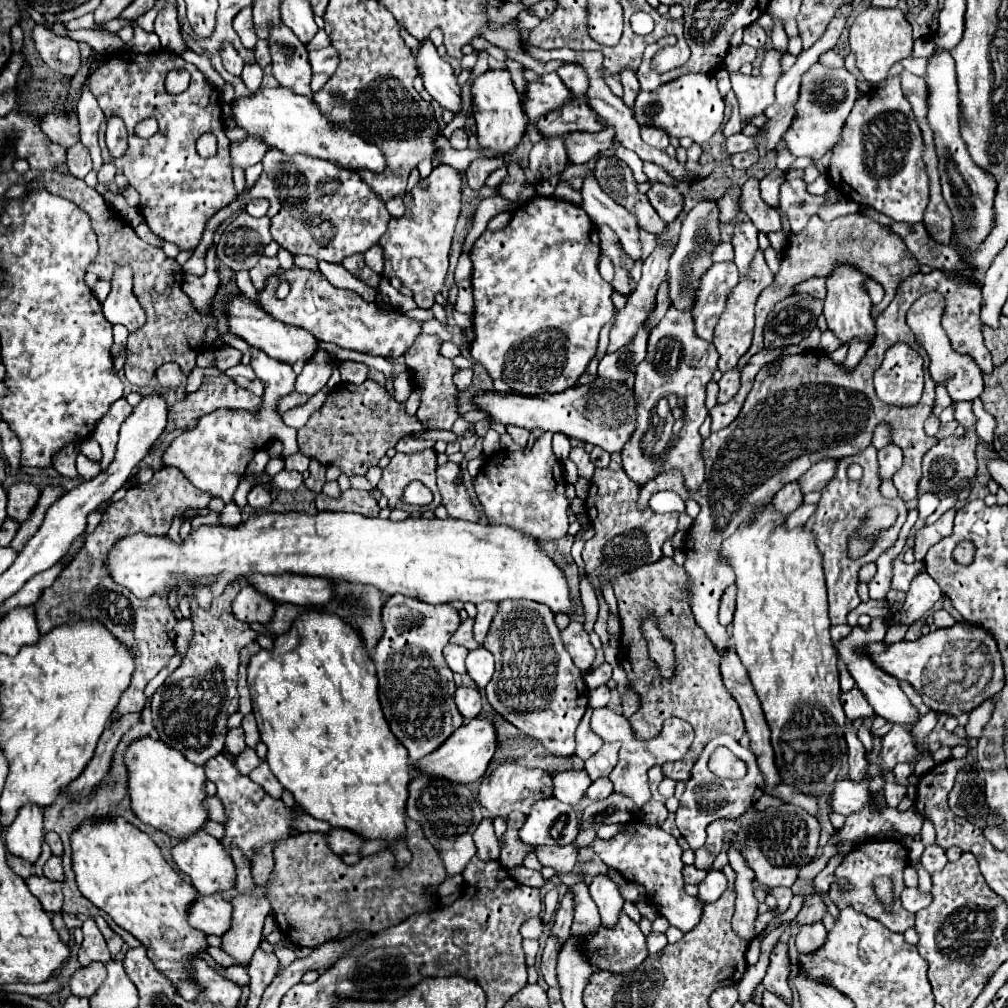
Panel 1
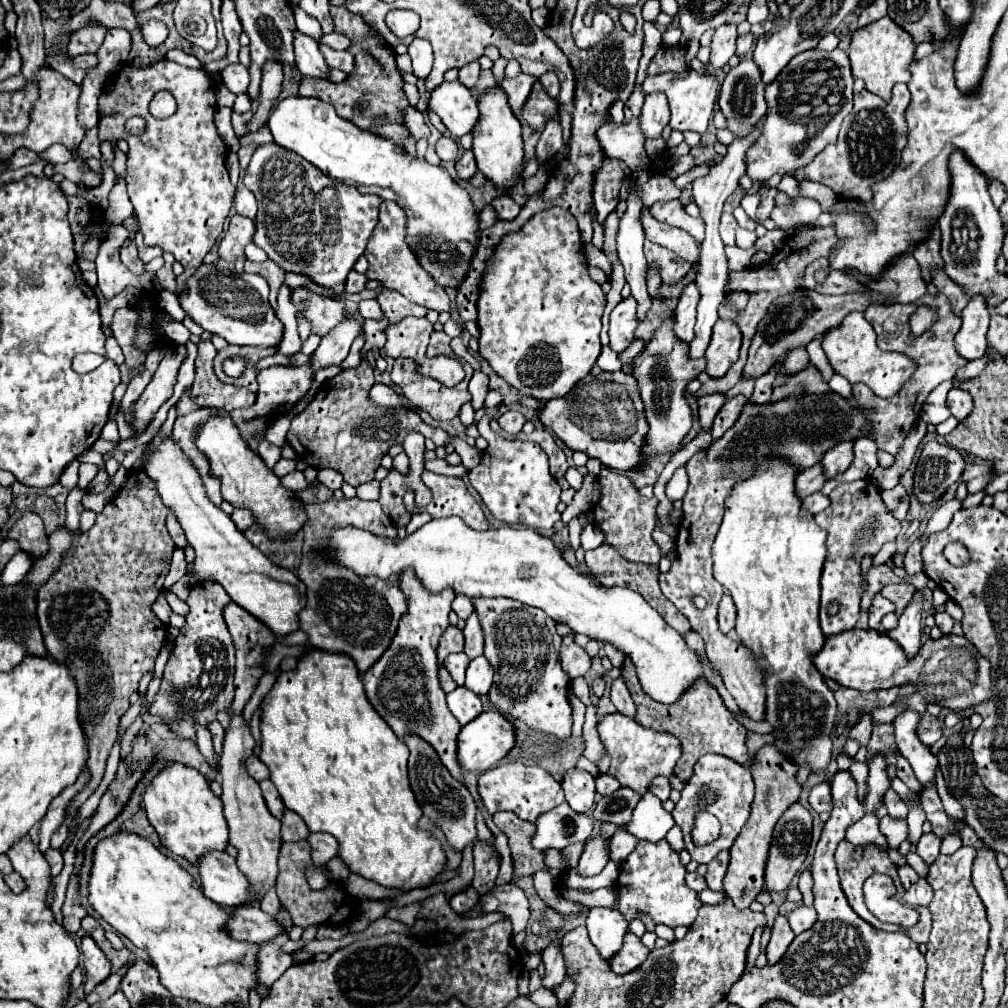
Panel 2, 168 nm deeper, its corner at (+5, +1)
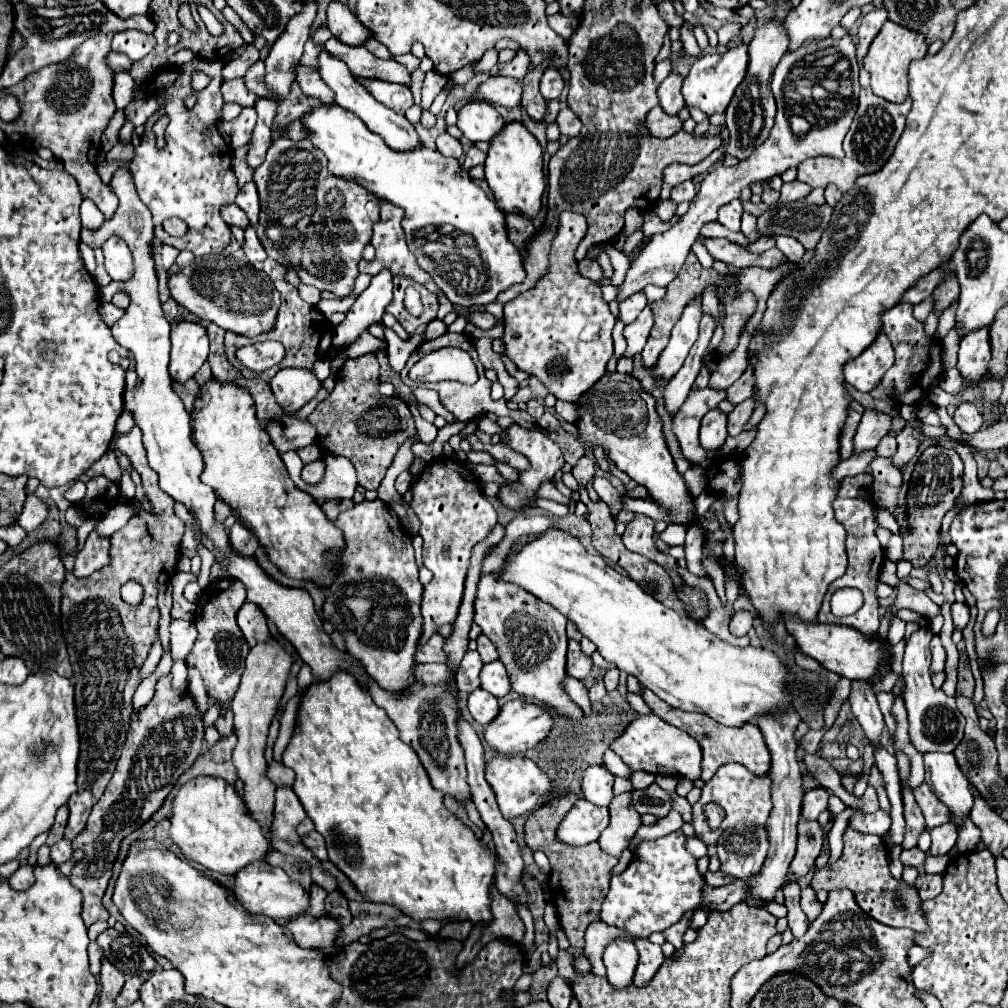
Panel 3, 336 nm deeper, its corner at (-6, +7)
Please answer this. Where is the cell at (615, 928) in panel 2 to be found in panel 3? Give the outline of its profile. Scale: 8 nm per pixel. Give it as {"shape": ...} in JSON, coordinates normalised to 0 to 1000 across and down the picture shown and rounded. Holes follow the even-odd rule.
{"shape":[[[608,933],[600,944],[598,954],[602,958],[602,972],[610,982],[618,982],[628,976],[632,960],[632,942],[624,933]]]}

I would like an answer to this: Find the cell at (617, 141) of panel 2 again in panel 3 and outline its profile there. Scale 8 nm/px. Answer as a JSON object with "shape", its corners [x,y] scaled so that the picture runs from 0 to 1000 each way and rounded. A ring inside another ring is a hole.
{"shape":[[[650,105],[644,113],[642,113],[642,121],[640,125],[644,127],[644,131],[650,137],[664,137],[668,133],[672,133],[678,127],[678,119],[674,115],[664,115],[658,111],[656,105]]]}

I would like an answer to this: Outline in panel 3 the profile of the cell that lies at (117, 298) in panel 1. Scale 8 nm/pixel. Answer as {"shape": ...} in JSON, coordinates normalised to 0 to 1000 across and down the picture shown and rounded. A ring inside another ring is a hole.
{"shape":[[[110,234],[102,244],[104,268],[112,278],[126,278],[132,270],[132,254],[118,234]]]}

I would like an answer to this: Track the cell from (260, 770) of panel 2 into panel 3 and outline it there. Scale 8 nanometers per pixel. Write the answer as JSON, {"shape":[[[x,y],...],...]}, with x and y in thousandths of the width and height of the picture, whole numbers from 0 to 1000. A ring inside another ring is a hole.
{"shape":[[[271,756],[265,764],[265,772],[277,782],[277,780],[291,780],[293,776],[293,766],[277,756]]]}

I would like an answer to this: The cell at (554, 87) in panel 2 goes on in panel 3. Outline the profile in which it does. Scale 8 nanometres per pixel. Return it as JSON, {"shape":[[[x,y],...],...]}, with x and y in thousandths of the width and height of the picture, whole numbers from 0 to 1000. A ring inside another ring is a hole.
{"shape":[[[543,67],[539,77],[537,77],[537,85],[535,85],[537,93],[541,99],[549,99],[549,97],[555,97],[557,89],[559,89],[559,77],[555,73],[553,67]]]}

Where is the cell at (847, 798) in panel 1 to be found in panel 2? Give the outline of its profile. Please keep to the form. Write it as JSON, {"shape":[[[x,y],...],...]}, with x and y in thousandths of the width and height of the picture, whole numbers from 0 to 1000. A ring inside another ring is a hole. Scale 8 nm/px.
{"shape":[[[813,776],[812,780],[806,782],[804,792],[802,792],[804,800],[813,808],[813,806],[823,806],[825,804],[825,788],[823,788],[823,778],[821,776]]]}

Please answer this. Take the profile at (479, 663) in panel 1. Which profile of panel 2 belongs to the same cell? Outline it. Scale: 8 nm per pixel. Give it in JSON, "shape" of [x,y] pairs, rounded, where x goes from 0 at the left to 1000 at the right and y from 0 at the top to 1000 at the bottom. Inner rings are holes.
{"shape":[[[474,651],[474,653],[466,655],[464,665],[462,665],[462,679],[460,681],[474,690],[484,688],[484,685],[488,681],[488,661],[484,659],[484,655],[480,651]]]}

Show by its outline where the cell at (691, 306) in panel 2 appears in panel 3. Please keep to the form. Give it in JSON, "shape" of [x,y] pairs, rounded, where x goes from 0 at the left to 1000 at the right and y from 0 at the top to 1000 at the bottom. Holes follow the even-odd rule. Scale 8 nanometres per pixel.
{"shape":[[[688,298],[680,306],[674,319],[670,321],[670,325],[666,329],[666,335],[664,335],[664,341],[654,351],[654,357],[648,365],[648,373],[650,373],[652,383],[658,383],[662,377],[666,377],[674,369],[674,365],[678,363],[678,357],[682,355],[682,349],[686,347],[686,343],[691,337],[693,317],[695,317],[695,300]]]}

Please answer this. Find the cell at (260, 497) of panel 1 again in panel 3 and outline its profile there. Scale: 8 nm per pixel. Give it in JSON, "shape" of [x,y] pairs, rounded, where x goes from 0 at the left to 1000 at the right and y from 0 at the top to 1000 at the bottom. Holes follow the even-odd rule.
{"shape":[[[233,518],[229,528],[227,528],[227,540],[239,552],[251,552],[255,542],[257,542],[253,532],[249,532],[249,526],[241,524],[241,520],[237,520],[237,518]]]}

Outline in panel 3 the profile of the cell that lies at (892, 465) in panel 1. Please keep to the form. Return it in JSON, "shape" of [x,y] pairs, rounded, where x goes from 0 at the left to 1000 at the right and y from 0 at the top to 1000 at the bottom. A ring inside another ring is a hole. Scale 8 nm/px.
{"shape":[[[878,433],[878,435],[872,438],[872,442],[870,442],[868,446],[870,446],[872,452],[876,452],[876,454],[884,454],[884,452],[888,450],[888,446],[890,446],[888,433]]]}

